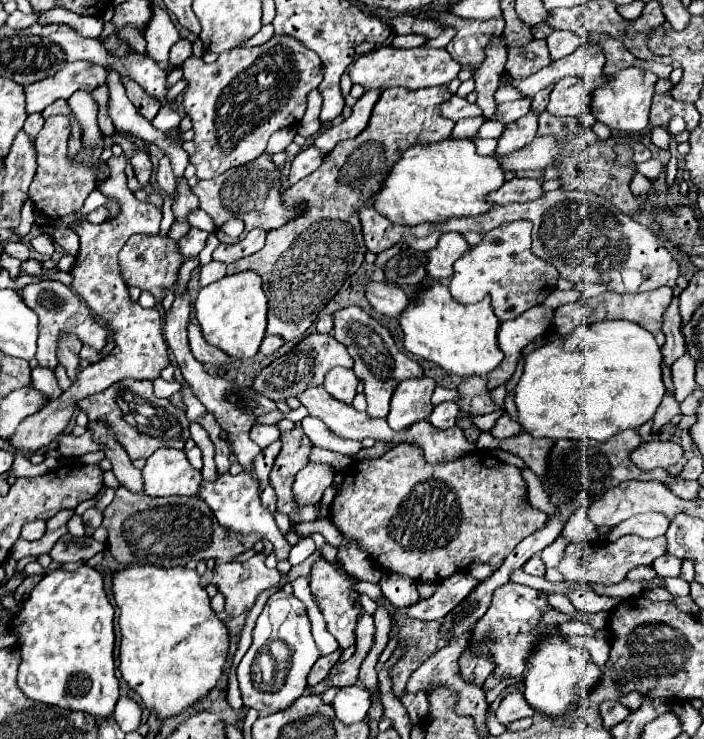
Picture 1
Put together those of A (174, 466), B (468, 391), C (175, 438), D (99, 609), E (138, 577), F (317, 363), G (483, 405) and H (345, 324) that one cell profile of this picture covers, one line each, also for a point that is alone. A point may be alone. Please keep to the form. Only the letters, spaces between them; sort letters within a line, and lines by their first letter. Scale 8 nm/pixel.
A
B G
C
D
E
F
H

